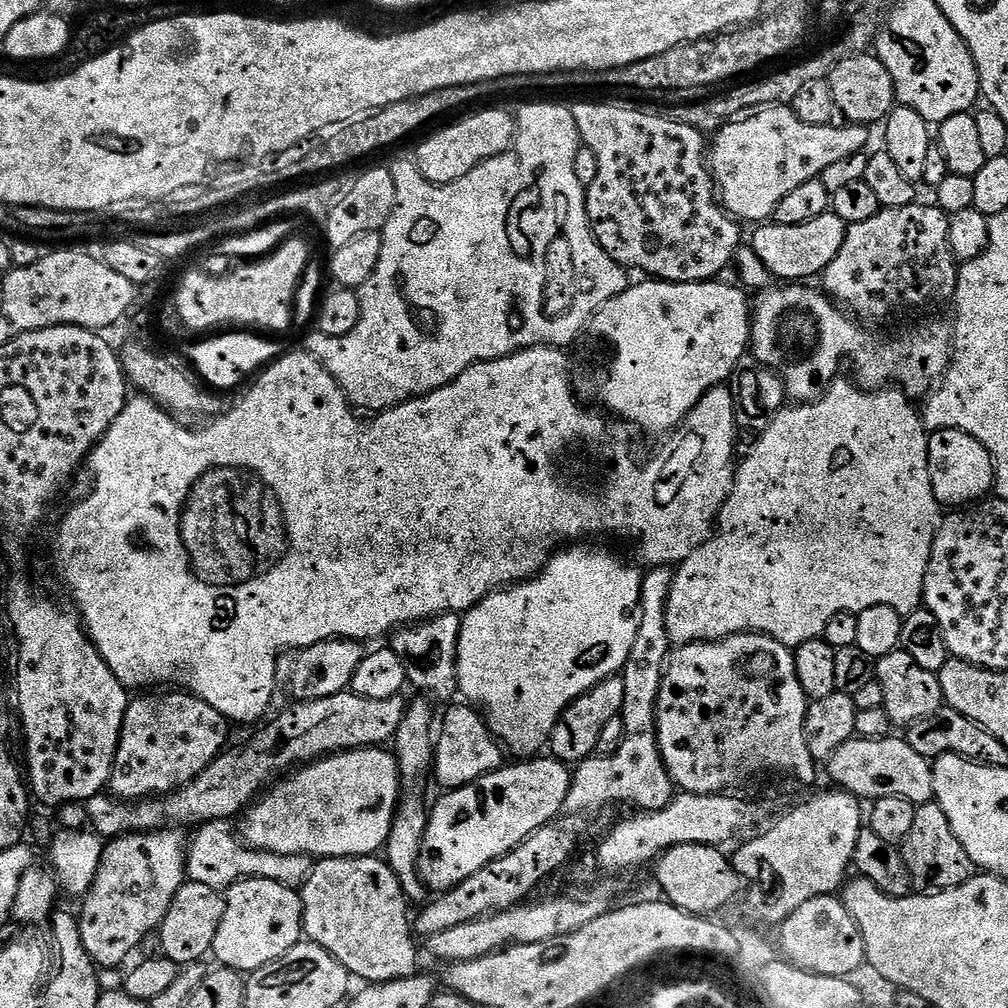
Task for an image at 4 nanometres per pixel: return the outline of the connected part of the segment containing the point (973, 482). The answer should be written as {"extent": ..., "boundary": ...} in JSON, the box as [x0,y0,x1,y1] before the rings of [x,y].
{"extent":[928,428,996,510],"boundary":[[[937,428],[928,437],[928,461],[930,462],[930,482],[934,486],[934,498],[945,509],[959,510],[969,507],[987,497],[996,483],[996,467],[990,450],[970,434],[953,428]]]}

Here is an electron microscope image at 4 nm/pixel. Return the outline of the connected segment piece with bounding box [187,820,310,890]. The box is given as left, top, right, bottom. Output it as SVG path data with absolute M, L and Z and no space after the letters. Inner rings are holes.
M210 820L199 825L195 832L196 837L191 837L188 846L187 879L202 882L202 886L227 890L239 880L257 876L285 884L288 888L299 889L308 878L309 857L279 856L273 852L260 852L257 848L249 848L238 839L233 825L227 820Z

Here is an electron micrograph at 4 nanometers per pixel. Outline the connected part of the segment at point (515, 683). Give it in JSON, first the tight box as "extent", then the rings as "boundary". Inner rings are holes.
{"extent":[456,542,641,758],"boundary":[[[580,542],[575,546],[565,547],[557,551],[538,575],[530,580],[521,580],[519,584],[505,586],[491,592],[482,602],[478,602],[471,610],[463,613],[458,638],[458,654],[456,655],[456,682],[458,692],[467,703],[475,706],[482,713],[492,735],[497,737],[509,753],[516,758],[536,758],[545,751],[552,739],[552,731],[558,718],[570,707],[572,701],[586,694],[594,686],[612,676],[623,673],[624,663],[630,658],[630,650],[634,650],[634,638],[638,638],[639,615],[634,614],[640,603],[641,569],[627,564],[620,556],[607,552],[604,548],[587,548],[587,543]]]}

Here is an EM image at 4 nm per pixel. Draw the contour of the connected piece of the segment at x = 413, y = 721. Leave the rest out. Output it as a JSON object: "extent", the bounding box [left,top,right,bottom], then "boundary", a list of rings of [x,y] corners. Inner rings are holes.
{"extent":[384,699,436,904],"boundary":[[[413,699],[392,741],[403,794],[392,819],[391,834],[385,844],[384,854],[402,883],[404,896],[414,904],[425,903],[428,898],[428,887],[420,874],[420,856],[430,815],[428,804],[424,802],[424,784],[427,776],[429,779],[435,763],[436,736],[434,726],[431,726],[434,720],[431,707],[433,708],[433,705],[427,699]]]}

